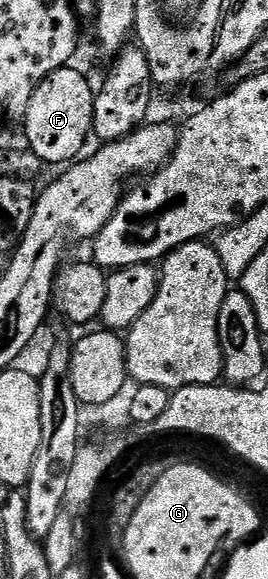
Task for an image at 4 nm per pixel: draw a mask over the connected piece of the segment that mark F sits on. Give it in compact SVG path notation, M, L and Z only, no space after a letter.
M74 65L54 71L32 93L32 101L24 116L25 146L33 151L35 157L42 160L43 164L73 164L83 154L81 151L86 147L86 138L91 138L94 130L95 94L95 88L90 88L89 81Z

